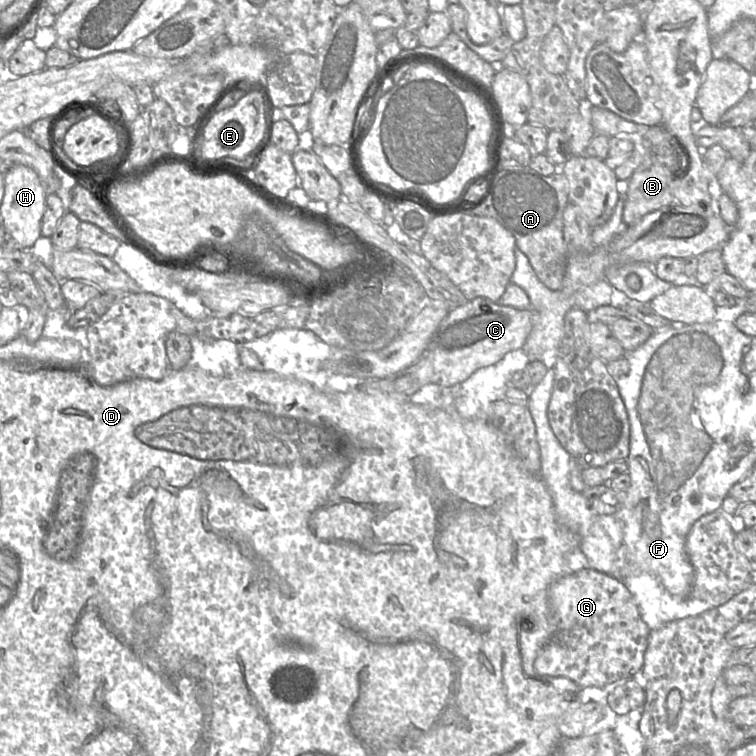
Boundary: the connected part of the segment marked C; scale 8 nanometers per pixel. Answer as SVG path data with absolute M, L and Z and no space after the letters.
M475 298L450 309L442 320L422 356L411 364L420 386L435 383L449 387L468 379L480 368L493 365L508 352L524 346L533 326L532 309L503 306L484 298Z

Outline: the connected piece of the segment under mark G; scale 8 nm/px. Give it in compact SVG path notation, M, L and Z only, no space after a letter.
M582 569L553 582L549 587L548 602L555 617L556 632L534 661L537 674L564 676L585 688L619 684L642 669L651 631L642 620L632 595L620 580L594 569Z

